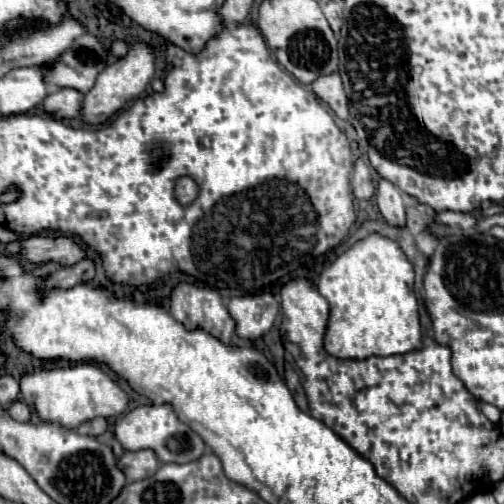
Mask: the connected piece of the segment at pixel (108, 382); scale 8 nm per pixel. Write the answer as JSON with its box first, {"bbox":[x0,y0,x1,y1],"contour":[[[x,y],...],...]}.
{"bbox":[20,363,128,429],"contour":[[[76,363],[66,369],[50,369],[22,375],[20,393],[28,405],[32,393],[32,405],[40,419],[58,423],[66,429],[76,429],[84,421],[90,421],[94,417],[118,417],[128,407],[126,393],[110,379],[110,375],[100,371],[96,363]]]}

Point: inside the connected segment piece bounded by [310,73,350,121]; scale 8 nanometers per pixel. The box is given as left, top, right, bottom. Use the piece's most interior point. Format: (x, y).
(329, 89)

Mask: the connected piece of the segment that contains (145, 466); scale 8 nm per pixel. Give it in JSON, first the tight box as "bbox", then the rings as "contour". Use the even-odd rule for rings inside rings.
{"bbox":[118,449,160,483],"contour":[[[144,449],[144,451],[136,451],[136,453],[128,451],[118,459],[118,467],[122,467],[122,471],[126,471],[126,479],[128,479],[128,483],[132,483],[132,481],[152,477],[158,471],[160,461],[152,449]]]}

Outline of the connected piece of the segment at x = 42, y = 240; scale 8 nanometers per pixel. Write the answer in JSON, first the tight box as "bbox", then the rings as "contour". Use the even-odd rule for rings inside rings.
{"bbox":[20,235,86,267],"contour":[[[32,235],[20,241],[22,241],[22,255],[30,263],[56,261],[64,267],[70,267],[86,255],[86,249],[66,235],[58,235],[58,237]]]}

